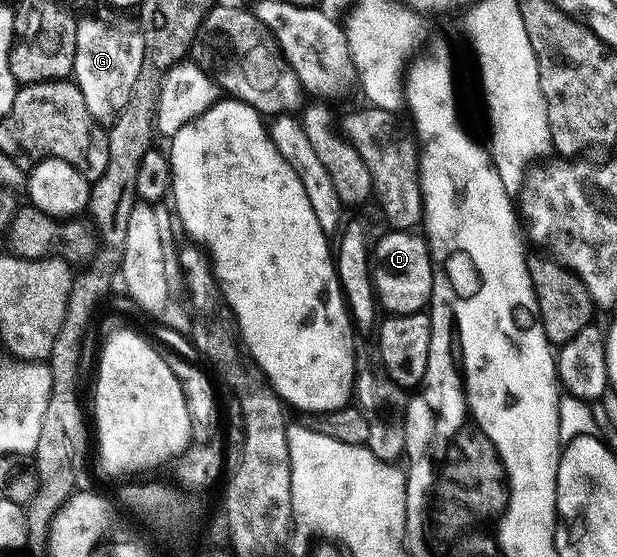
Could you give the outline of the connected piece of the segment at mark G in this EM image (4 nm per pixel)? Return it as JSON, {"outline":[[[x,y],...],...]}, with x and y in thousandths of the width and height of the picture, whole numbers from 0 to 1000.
{"outline":[[[157,29],[126,34],[125,74],[122,75],[122,118],[117,142],[141,183],[152,215],[182,219],[206,190],[219,140],[232,118],[235,59],[230,45],[216,36],[162,36]]]}

